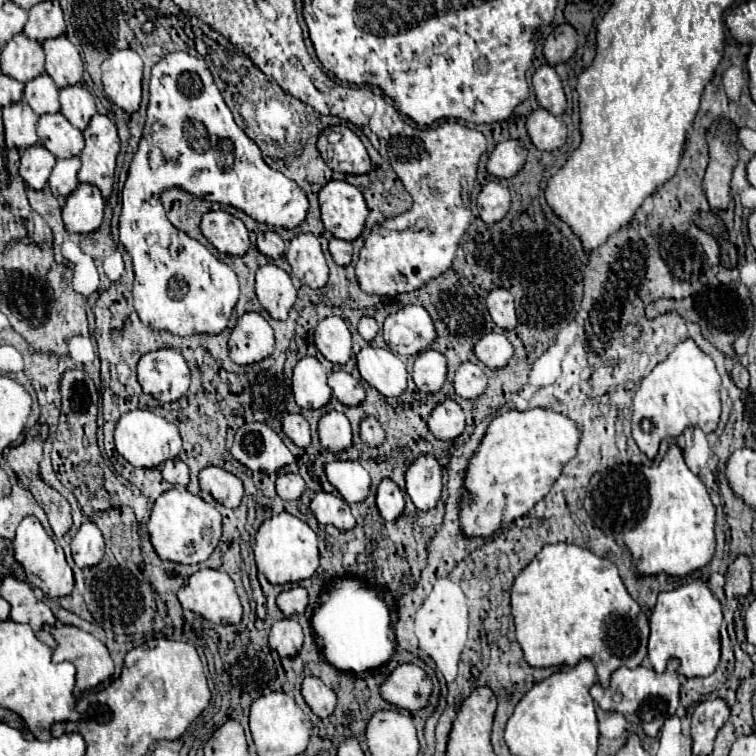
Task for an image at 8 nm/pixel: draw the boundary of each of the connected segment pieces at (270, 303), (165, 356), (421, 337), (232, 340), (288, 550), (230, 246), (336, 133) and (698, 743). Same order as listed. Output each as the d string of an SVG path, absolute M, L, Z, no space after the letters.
M265 265L257 271L255 289L263 309L275 321L285 321L297 299L297 289L293 287L291 277L277 265Z
M159 349L141 357L137 375L143 391L161 403L177 401L189 389L189 367L175 349Z
M407 305L385 319L383 337L393 353L411 357L429 349L437 333L431 315L421 305Z
M245 313L229 337L229 357L237 365L263 361L273 353L273 347L273 329L259 313Z
M289 513L275 515L259 527L253 553L259 573L263 573L271 585L285 585L309 579L319 567L317 533L307 523Z
M227 211L205 213L201 219L201 233L219 253L241 257L249 251L247 227Z
M347 125L325 129L317 141L317 147L323 161L337 173L363 175L371 169L371 159L361 139Z
M707 699L697 705L691 723L691 737L693 737L693 753L695 755L709 755L713 751L713 741L719 727L725 725L729 719L729 705L725 699Z

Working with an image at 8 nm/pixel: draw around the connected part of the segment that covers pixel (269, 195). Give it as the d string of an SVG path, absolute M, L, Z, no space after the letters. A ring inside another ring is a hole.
M185 51L169 53L153 67L149 81L147 131L139 143L137 153L133 155L129 175L123 187L119 235L125 251L131 255L135 265L133 299L139 319L153 331L169 331L179 337L203 333L217 335L227 327L233 307L237 305L239 281L231 267L213 257L209 250L195 239L187 237L185 233L177 233L177 229L169 223L161 205L161 193L171 187L179 187L211 203L233 205L235 209L243 209L257 223L267 223L271 227L281 229L299 227L309 211L309 199L303 189L299 189L293 179L287 179L283 173L271 169L263 161L259 147L235 125L233 115L225 105L221 91L213 83L205 61L199 57L191 57ZM153 149L161 153L159 161L151 159Z

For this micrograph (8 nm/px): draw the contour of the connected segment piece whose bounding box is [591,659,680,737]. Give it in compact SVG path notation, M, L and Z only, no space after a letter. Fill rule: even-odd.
M671 659L663 675L659 675L653 669L647 669L643 665L639 665L635 669L619 667L611 675L611 687L603 689L597 683L591 689L591 697L599 703L601 709L605 709L605 711L617 711L617 713L625 715L627 721L641 725L649 737L655 737L659 733L659 729L663 727L665 719L669 719L671 715L675 715L675 709L679 706L679 675L676 672L679 664L678 659ZM615 691L619 691L623 695L623 699L619 703L615 703L613 697L611 697Z

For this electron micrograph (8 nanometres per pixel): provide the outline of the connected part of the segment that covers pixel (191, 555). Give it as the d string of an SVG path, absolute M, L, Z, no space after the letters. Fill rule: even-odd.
M171 487L157 497L147 529L153 549L161 559L183 565L197 565L203 563L219 543L221 515L213 505L205 503L199 495L189 493L185 487Z

